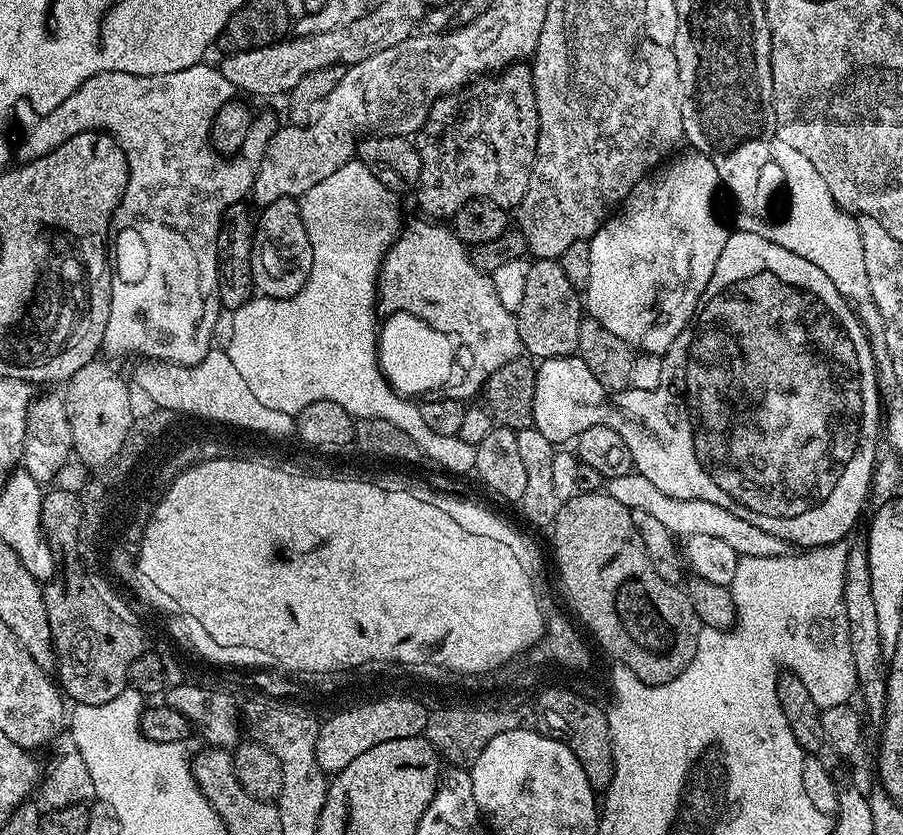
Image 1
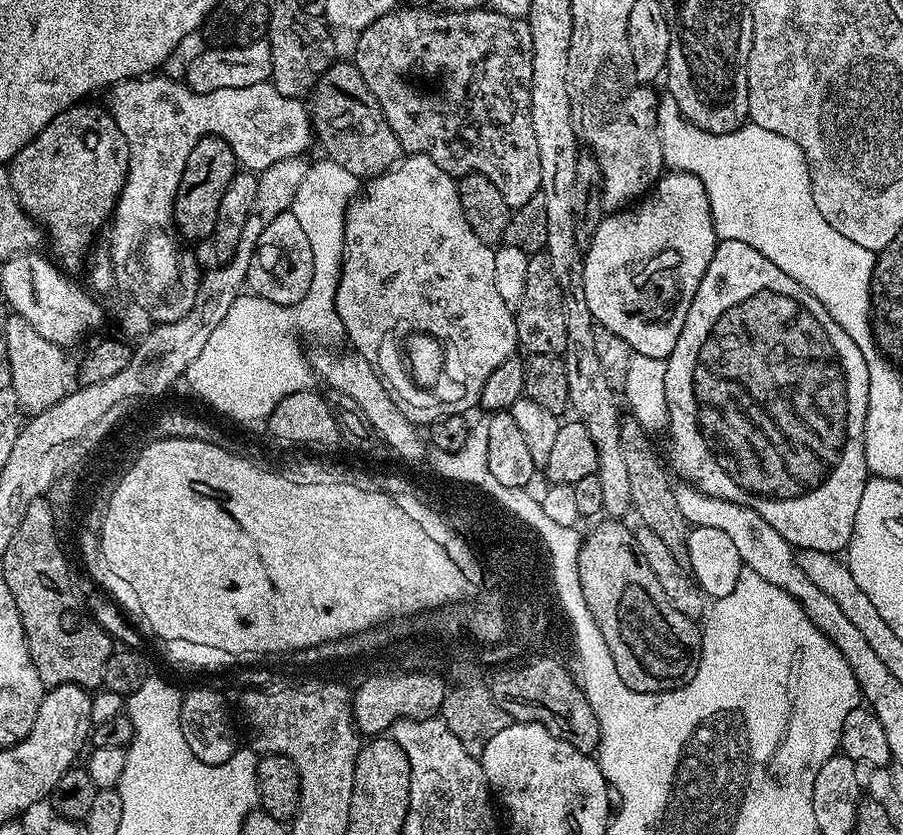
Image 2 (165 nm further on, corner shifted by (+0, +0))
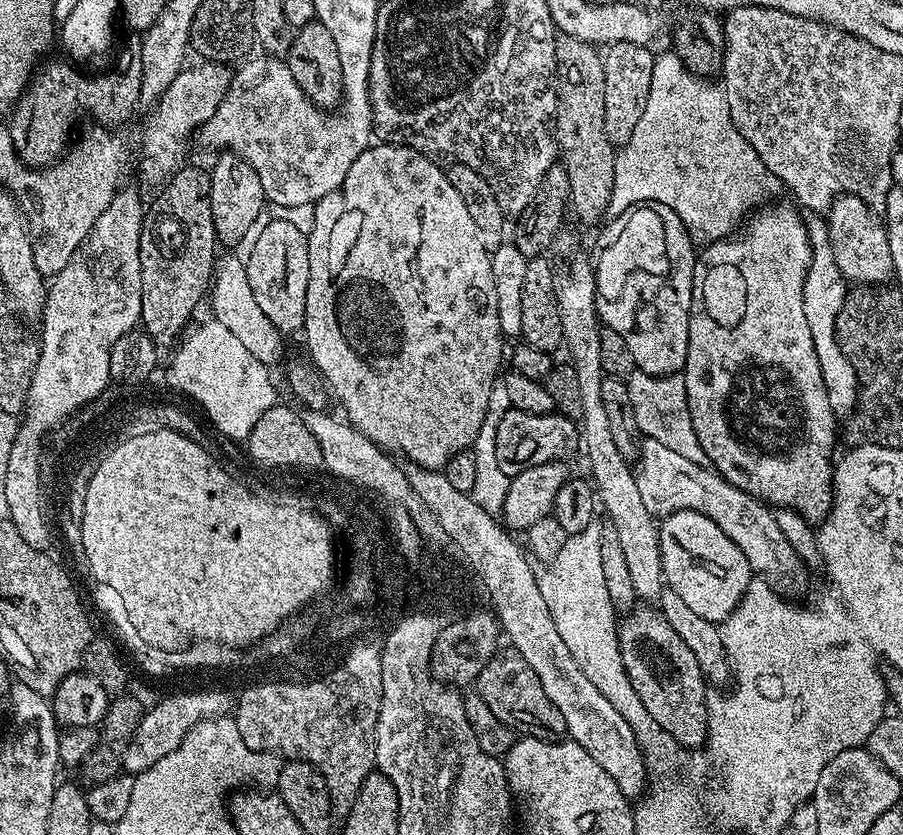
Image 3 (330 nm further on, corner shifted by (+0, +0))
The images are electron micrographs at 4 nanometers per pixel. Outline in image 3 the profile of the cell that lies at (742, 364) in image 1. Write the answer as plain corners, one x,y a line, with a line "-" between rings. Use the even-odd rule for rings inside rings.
776,204
773,208
764,208
748,225
744,228
741,236
736,236
733,240
716,240
713,244
708,244
704,249
699,249
695,264
691,265
692,272
692,288
690,287
690,303
688,306
688,353
686,354
686,362
682,369
684,377
684,385
686,386
686,398
688,399
688,409
690,410
690,418
694,422
694,434
698,434
698,442
702,446
702,450
706,454
708,464
724,479
729,480
738,490
742,490
746,494
750,494
756,500
763,500
769,506
776,508
793,508
795,512
799,512
805,520
809,522
823,521
828,512
832,509
832,477
834,475
834,456
832,460
832,447
836,444
836,423
838,417
832,412
830,398
827,397
826,386
823,384
822,370
819,369
818,356
815,354
814,340
811,337
810,329
806,324
806,313
803,310
803,284
804,278
811,266
812,258
812,242
810,239
810,228
804,220
791,208
788,204

